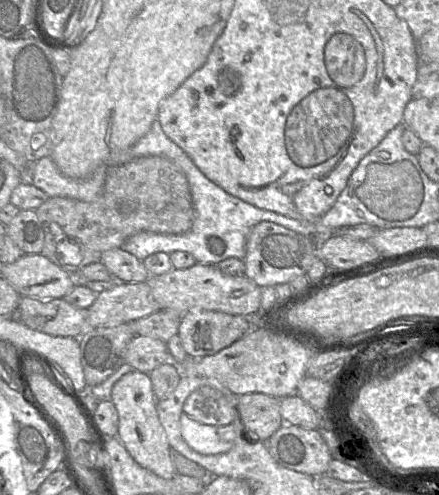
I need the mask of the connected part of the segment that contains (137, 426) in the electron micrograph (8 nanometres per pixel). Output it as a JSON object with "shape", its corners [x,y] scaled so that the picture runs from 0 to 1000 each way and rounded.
{"shape":[[[312,747],[278,760],[257,780],[253,812],[269,834],[267,885],[301,925],[326,945],[374,968],[390,968],[401,949],[387,923],[387,899],[362,851],[355,804],[339,756]]]}

